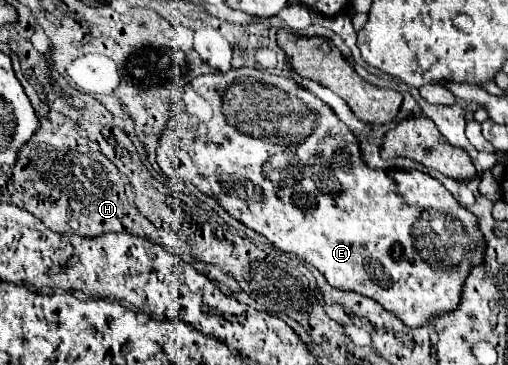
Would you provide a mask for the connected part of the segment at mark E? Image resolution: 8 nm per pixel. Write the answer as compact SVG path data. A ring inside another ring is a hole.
M239 68L239 70L229 70L225 74L215 72L215 74L205 74L195 78L193 82L189 82L183 88L181 100L177 100L173 104L173 116L167 120L169 130L161 132L159 138L159 146L157 146L157 164L159 168L169 174L169 176L179 176L183 180L189 180L191 184L197 186L199 192L203 192L205 196L217 200L217 204L227 210L233 218L237 218L239 222L243 222L247 228L263 234L271 244L275 244L279 250L287 252L287 254L295 254L301 260L305 260L307 264L315 266L327 280L327 284L331 284L333 288L339 290L353 290L359 292L363 296L369 296L373 300L377 300L383 308L395 312L407 326L417 328L423 322L431 320L433 316L441 314L441 312L449 312L459 304L461 298L461 288L463 282L467 278L469 266L477 264L483 260L483 240L479 234L479 226L477 226L477 218L465 210L445 188L439 180L431 178L425 172L419 170L371 170L369 166L365 166L361 152L359 152L359 144L355 140L355 136L349 132L349 128L337 118L335 126L321 126L319 124L319 112L313 112L307 108L307 104L299 98L299 94L291 94L291 92L299 92L299 86L295 84L293 78L285 78L285 76L273 76L265 70L255 70L255 68Z

